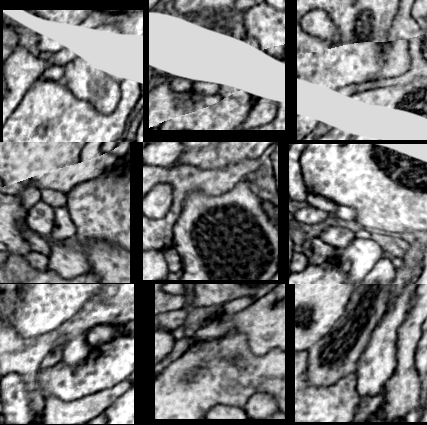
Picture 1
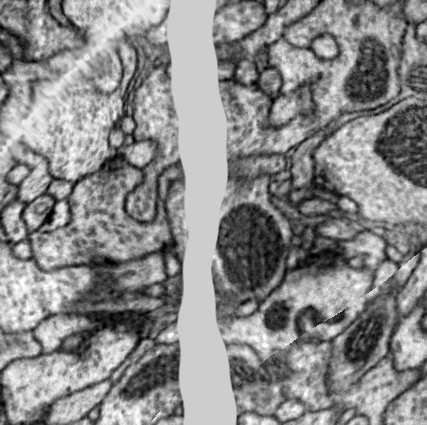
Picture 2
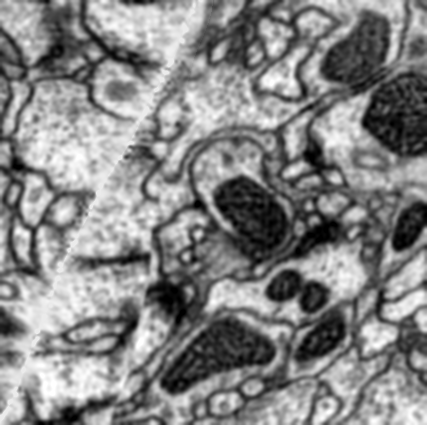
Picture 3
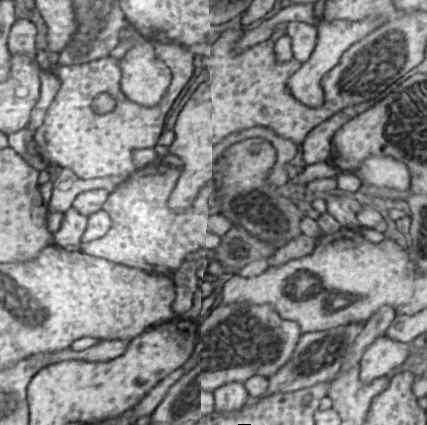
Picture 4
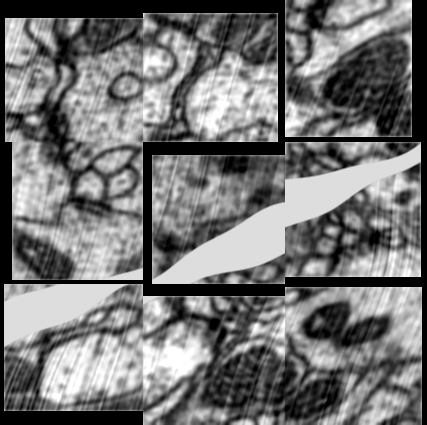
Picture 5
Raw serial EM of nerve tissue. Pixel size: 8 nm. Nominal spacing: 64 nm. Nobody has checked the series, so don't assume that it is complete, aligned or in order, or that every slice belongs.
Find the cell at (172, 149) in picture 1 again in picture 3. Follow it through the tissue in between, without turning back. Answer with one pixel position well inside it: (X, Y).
(160, 150)

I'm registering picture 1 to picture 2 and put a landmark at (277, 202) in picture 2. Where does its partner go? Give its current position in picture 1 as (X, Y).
(262, 202)

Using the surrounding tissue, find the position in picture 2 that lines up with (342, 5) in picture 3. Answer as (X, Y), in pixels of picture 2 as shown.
(350, 35)

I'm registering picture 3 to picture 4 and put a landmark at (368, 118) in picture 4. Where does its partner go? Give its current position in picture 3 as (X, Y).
(351, 108)

